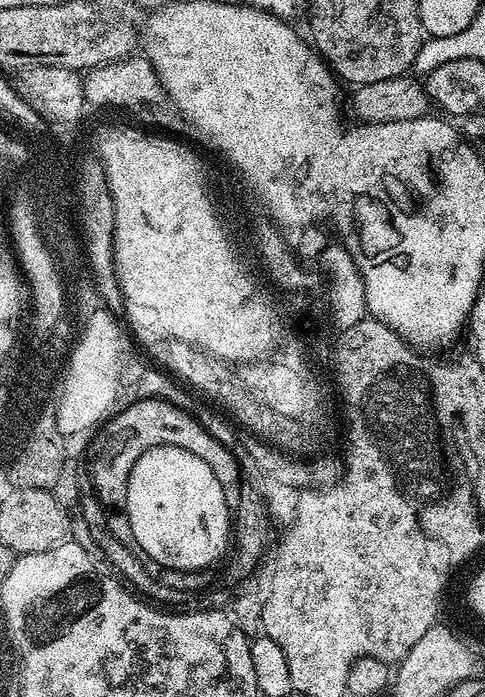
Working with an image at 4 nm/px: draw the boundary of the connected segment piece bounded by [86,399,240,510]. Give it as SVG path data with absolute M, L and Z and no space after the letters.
M160 399L133 400L128 407L121 407L120 412L109 415L106 423L97 431L88 444L86 475L92 484L92 490L99 500L109 509L123 509L126 502L126 490L130 482L130 470L134 470L134 462L146 450L154 446L169 444L182 450L190 450L190 454L198 454L206 466L210 466L214 478L222 486L222 494L226 494L229 506L239 502L240 472L234 454L217 438L211 436L203 423L196 421L191 411L179 408L170 401Z

